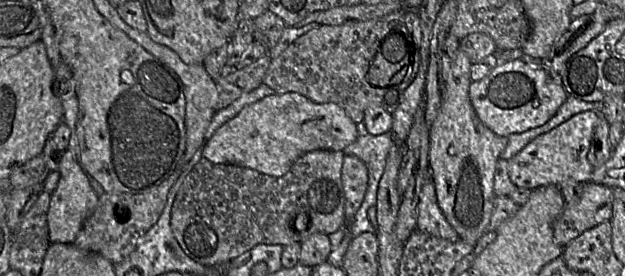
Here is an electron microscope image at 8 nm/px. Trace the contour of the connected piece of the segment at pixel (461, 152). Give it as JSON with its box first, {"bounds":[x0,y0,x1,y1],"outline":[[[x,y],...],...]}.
{"bounds":[429,34,508,245],"outline":[[[452,34],[447,36],[444,41],[445,51],[450,55],[452,63],[449,66],[446,81],[442,85],[441,106],[430,128],[429,165],[438,205],[444,216],[456,231],[460,240],[476,245],[477,241],[487,231],[494,209],[494,173],[497,160],[508,143],[508,137],[495,134],[478,118],[469,98],[469,87],[472,82],[470,76],[472,62],[459,48],[459,43],[460,39]]]}

